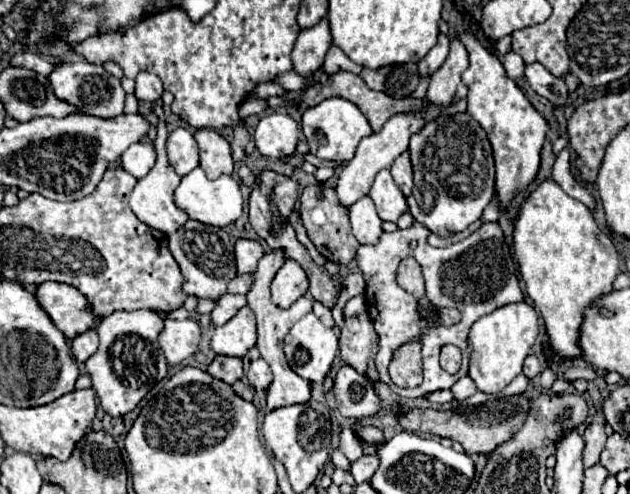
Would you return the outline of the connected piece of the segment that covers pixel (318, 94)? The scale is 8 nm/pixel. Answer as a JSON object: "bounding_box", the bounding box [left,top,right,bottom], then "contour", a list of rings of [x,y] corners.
{"bounding_box":[303,71,429,133],"contour":[[[341,71],[341,73],[331,75],[327,83],[311,83],[311,85],[305,87],[303,93],[309,93],[309,99],[307,99],[309,105],[317,105],[319,101],[323,101],[327,97],[333,97],[335,93],[341,93],[343,99],[347,99],[347,101],[351,101],[351,103],[355,103],[359,107],[359,111],[367,117],[367,121],[369,121],[369,125],[371,125],[371,129],[375,133],[379,133],[381,127],[383,127],[383,123],[387,119],[391,119],[393,115],[399,115],[399,113],[415,113],[415,111],[423,109],[423,101],[425,101],[425,107],[429,105],[427,99],[415,99],[415,97],[395,99],[395,97],[389,97],[389,95],[385,95],[381,91],[373,91],[373,89],[369,89],[365,85],[365,81],[359,75],[353,75],[353,73],[347,73],[347,71]]]}

